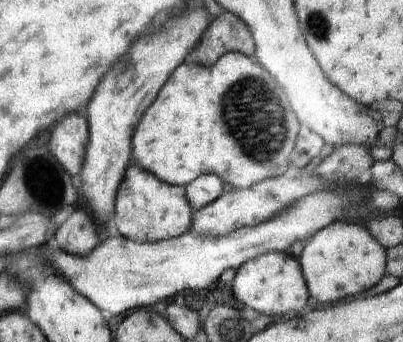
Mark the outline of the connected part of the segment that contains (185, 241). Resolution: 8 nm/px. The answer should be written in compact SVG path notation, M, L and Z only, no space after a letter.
M345 188L341 190L317 190L307 194L303 200L291 204L285 212L279 212L277 216L273 216L271 220L257 224L257 226L249 226L234 230L227 236L213 238L213 236L199 236L197 232L189 229L188 232L172 239L157 241L157 242L135 242L123 236L113 236L109 238L107 235L103 237L102 241L95 246L95 250L87 256L75 256L74 254L67 254L63 252L53 242L38 248L41 252L41 258L45 262L49 262L59 276L65 276L65 280L79 292L83 294L87 300L91 300L95 306L98 306L104 313L119 316L119 314L126 314L133 309L138 308L159 308L157 302L171 298L173 294L181 292L181 290L205 290L213 284L217 284L219 276L227 270L237 270L241 268L245 262L255 260L267 252L288 252L291 246L298 241L309 240L313 234L323 230L325 226L334 222L356 222L352 221L355 216L351 216L355 208L355 200L359 200L359 192L351 190L345 192Z

